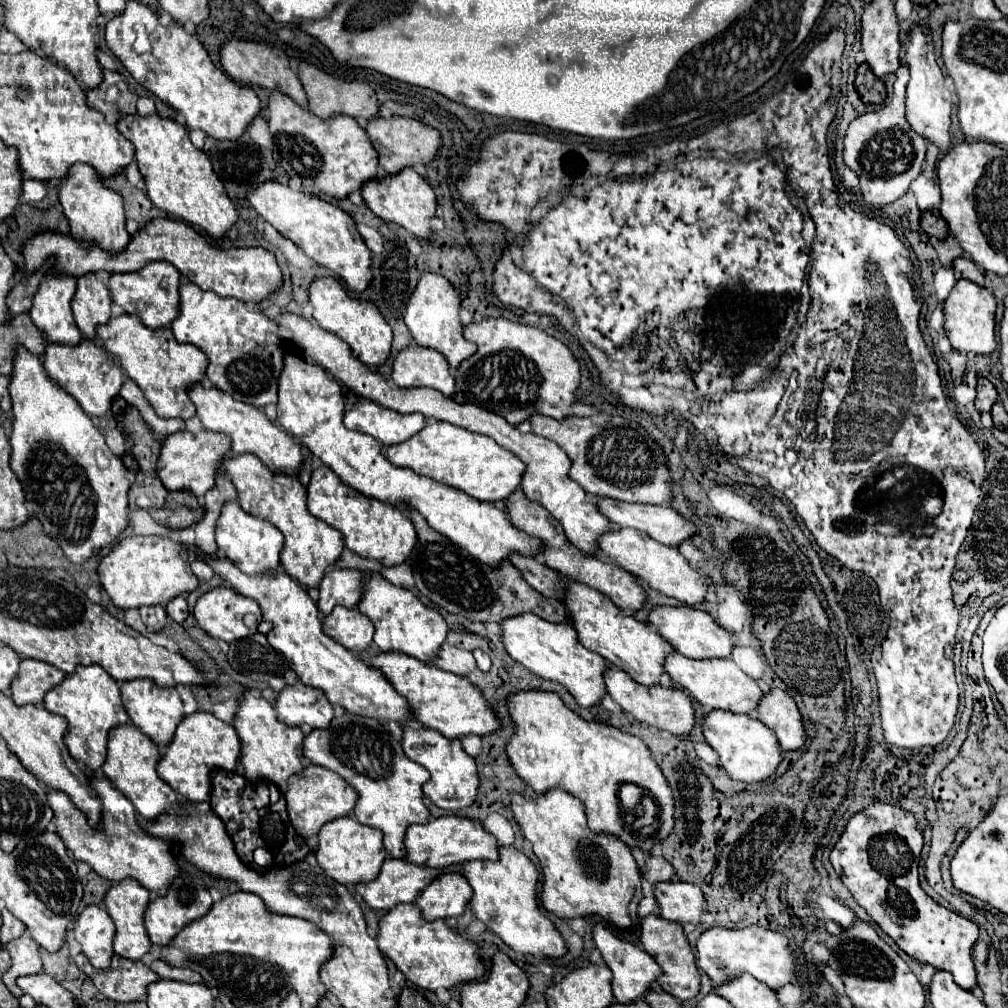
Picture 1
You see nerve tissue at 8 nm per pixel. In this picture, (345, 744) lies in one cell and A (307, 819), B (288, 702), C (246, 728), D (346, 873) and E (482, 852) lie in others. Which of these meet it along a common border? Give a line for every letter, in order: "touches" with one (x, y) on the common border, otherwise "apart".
A: touches (342, 778)
B: touches (325, 728)
C: touches (302, 750)
D: touches (373, 827)
E: touches (406, 831)

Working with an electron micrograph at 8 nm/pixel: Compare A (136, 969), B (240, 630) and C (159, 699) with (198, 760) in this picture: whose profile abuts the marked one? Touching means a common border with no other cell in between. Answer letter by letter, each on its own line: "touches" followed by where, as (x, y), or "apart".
A: apart
B: apart
C: touches (175, 730)

